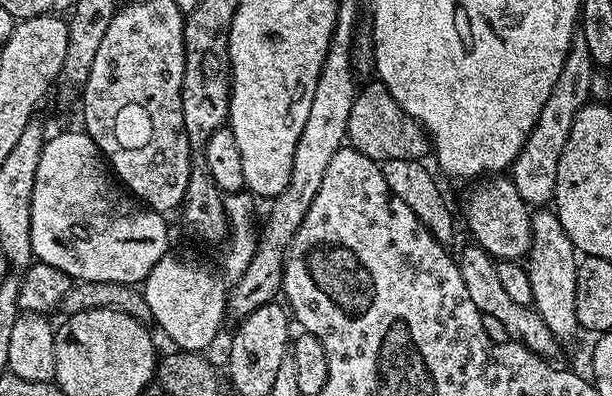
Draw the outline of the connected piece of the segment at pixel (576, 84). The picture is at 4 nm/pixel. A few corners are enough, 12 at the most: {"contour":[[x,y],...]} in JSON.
{"contour":[[577,34],[510,178],[530,206],[553,203],[558,158],[589,103],[594,65]]}

